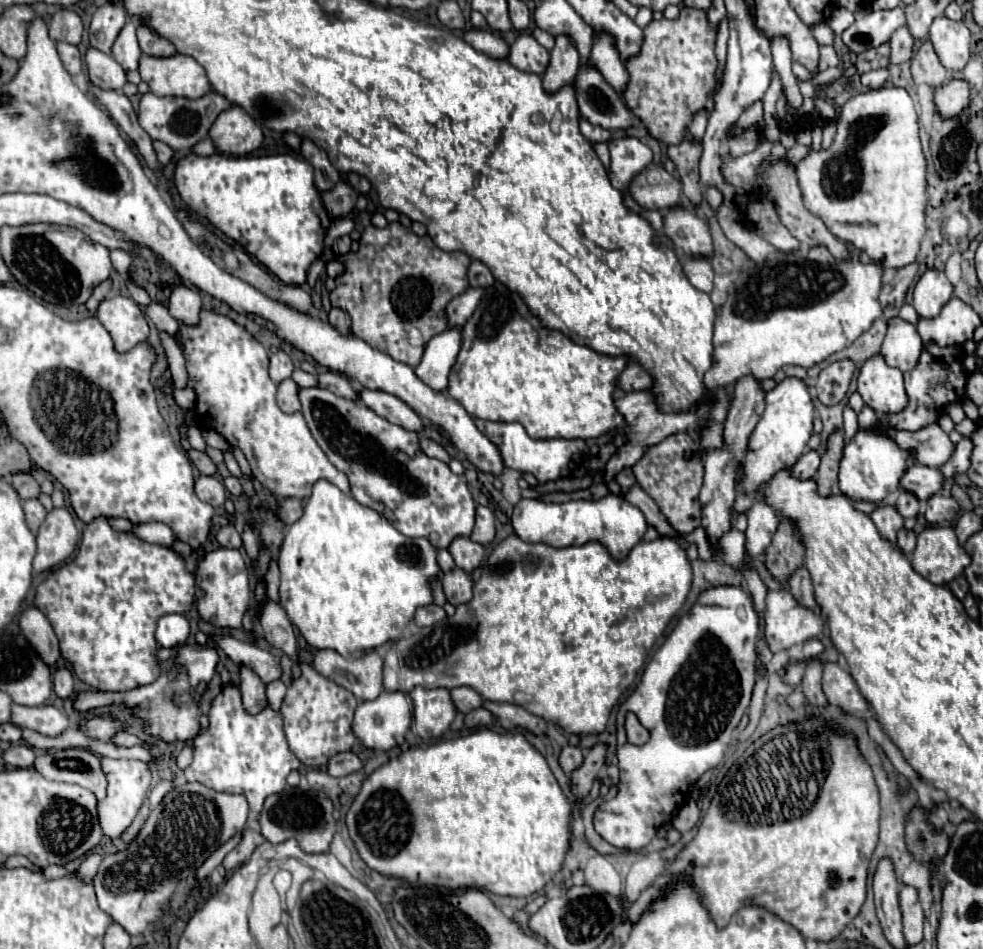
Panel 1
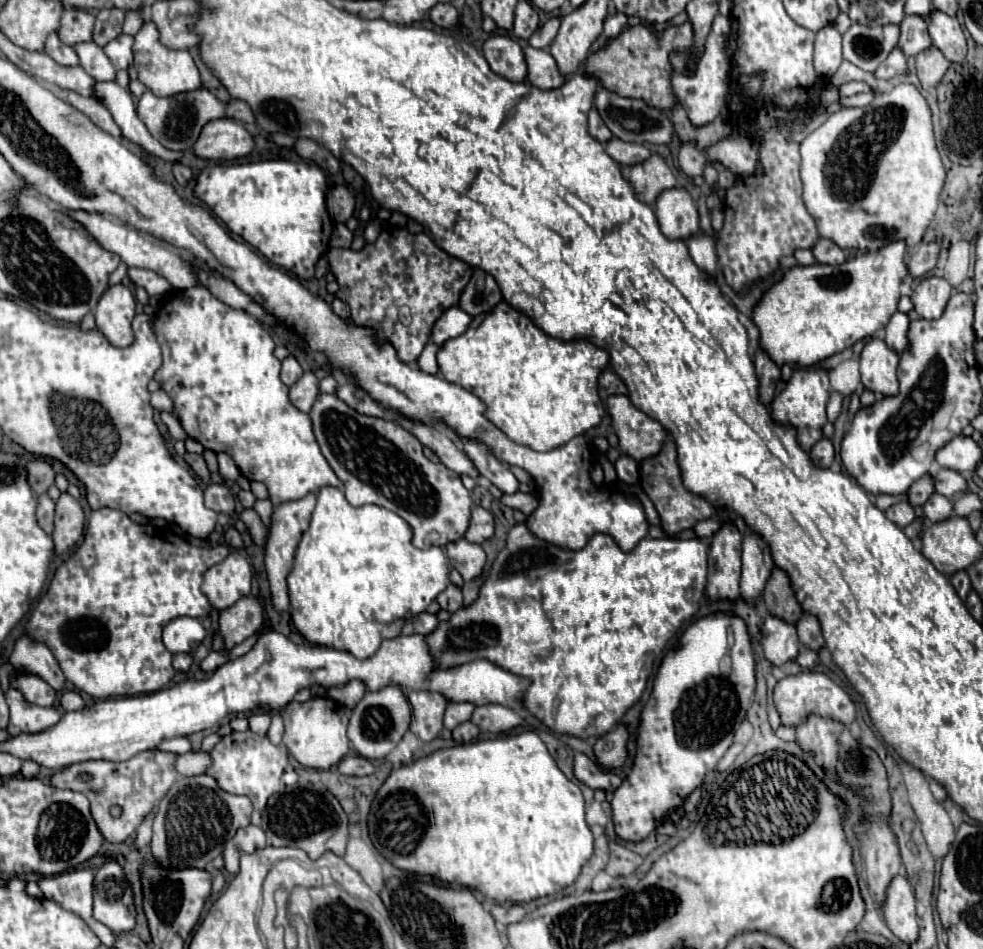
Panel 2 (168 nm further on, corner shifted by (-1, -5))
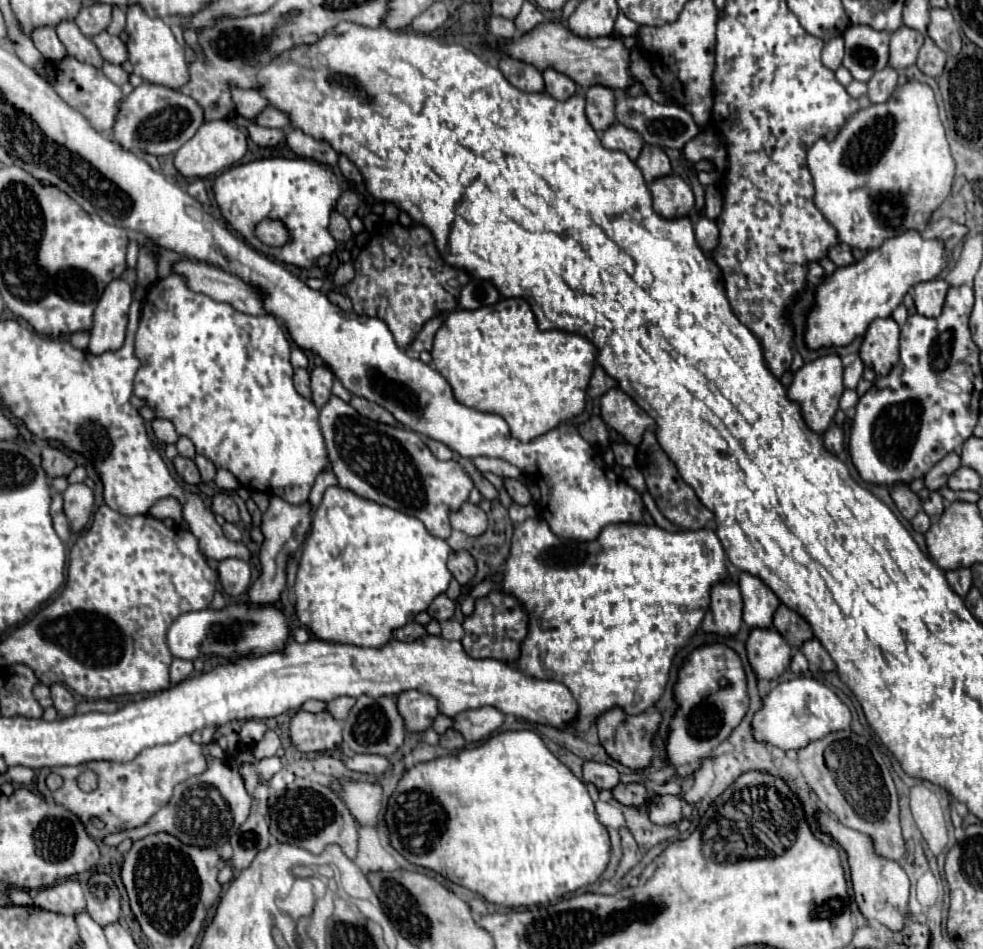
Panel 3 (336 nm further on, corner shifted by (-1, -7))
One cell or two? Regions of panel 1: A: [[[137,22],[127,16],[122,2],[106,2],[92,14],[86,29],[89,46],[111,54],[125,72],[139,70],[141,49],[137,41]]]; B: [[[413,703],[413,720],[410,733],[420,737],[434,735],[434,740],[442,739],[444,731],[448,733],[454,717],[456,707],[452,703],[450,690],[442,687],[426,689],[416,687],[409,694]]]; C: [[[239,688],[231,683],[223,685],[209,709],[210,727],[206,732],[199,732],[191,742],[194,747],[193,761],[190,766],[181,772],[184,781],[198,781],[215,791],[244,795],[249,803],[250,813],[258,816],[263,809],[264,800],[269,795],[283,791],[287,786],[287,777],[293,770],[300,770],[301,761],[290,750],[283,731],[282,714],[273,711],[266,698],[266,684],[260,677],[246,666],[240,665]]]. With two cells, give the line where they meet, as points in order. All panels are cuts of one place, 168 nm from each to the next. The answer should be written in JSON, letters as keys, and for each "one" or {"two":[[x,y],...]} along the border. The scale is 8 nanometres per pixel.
{"A":{"two":[[128,17],[113,41],[110,49],[111,53]]},"B":"one","C":{"two":[[239,688],[242,706],[250,714],[255,714],[269,706]]}}

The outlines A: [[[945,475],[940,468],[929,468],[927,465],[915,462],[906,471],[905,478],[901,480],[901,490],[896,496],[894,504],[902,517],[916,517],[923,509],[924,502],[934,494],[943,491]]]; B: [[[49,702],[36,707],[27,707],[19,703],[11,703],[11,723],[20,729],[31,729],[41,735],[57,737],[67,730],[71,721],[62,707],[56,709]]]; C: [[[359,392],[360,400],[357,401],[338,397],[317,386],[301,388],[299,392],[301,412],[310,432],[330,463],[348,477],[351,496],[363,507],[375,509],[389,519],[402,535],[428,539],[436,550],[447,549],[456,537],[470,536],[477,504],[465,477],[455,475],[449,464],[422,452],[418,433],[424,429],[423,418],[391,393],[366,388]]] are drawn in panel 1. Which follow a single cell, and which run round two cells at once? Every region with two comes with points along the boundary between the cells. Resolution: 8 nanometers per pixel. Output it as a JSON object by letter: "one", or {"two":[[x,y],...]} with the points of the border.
{"A":{"two":[[901,489],[910,490],[922,504]]},"B":"one","C":{"two":[[360,400],[388,421],[417,434]]}}

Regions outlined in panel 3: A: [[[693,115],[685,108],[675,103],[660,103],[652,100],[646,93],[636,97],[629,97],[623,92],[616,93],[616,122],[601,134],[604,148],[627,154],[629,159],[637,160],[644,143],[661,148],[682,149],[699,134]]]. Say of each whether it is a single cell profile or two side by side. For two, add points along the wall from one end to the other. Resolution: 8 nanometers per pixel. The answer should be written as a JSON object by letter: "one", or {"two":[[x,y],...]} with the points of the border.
{"A":{"two":[[616,121],[632,128],[644,142]]}}

